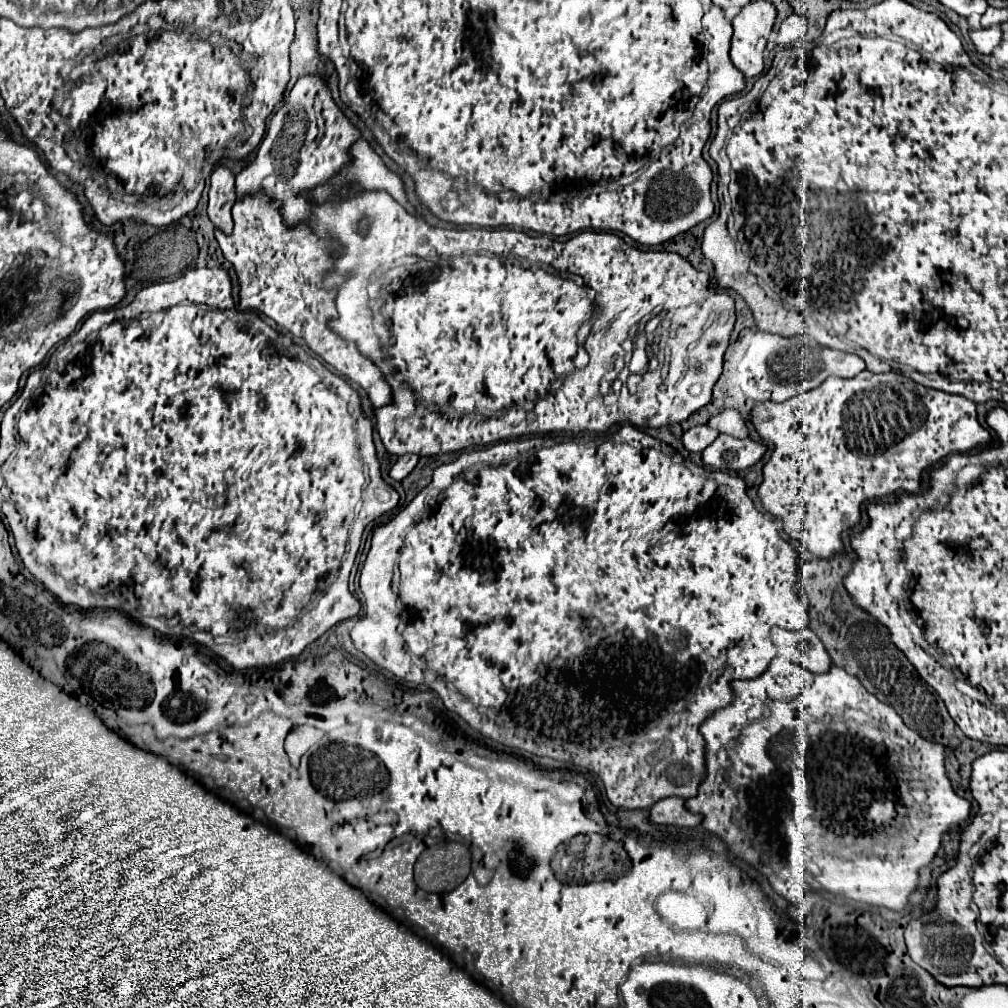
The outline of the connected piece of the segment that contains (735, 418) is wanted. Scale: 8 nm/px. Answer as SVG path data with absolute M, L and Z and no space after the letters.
M725 409L723 413L711 417L707 421L707 425L711 429L717 429L719 433L725 433L725 435L731 435L731 437L737 437L737 439L745 439L749 435L741 415L735 409Z

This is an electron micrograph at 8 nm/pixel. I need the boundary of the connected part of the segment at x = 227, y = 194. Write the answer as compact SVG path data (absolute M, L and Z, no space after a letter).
M217 167L211 175L209 203L207 203L207 217L215 225L215 229L219 229L223 233L231 233L233 203L235 203L235 177L233 177L231 169Z

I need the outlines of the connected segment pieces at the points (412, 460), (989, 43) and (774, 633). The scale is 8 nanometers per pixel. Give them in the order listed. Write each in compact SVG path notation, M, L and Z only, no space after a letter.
M403 455L403 457L399 457L399 461L397 461L397 463L391 467L391 471L389 471L391 479L395 479L395 481L405 479L405 477L413 471L413 467L417 465L417 461L419 461L417 455Z
M997 25L987 29L971 29L969 37L979 53L991 53L1001 43L1001 29Z
M781 627L771 629L771 641L777 647L777 653L797 665L803 665L811 673L823 673L831 667L831 659L819 641L819 637L805 631L785 631Z

